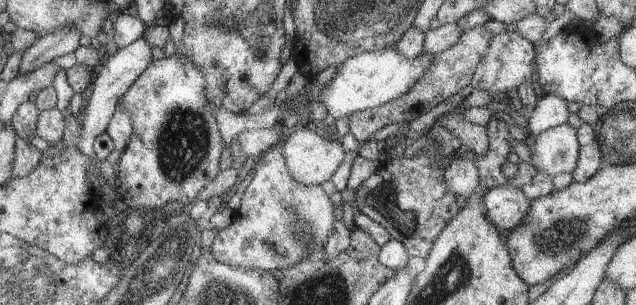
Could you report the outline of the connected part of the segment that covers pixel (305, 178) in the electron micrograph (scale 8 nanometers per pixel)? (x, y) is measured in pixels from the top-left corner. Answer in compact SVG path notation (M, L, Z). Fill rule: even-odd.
M302 124L287 132L282 152L291 176L304 185L329 180L345 156L341 143L327 142Z

